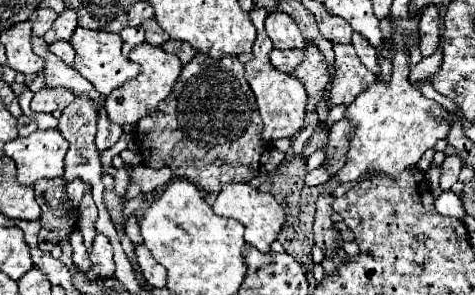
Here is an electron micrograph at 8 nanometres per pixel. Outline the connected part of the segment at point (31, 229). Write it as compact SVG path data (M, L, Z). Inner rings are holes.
M16 221L16 225L24 231L26 235L26 243L30 247L38 245L38 231L40 231L40 223L38 221Z

